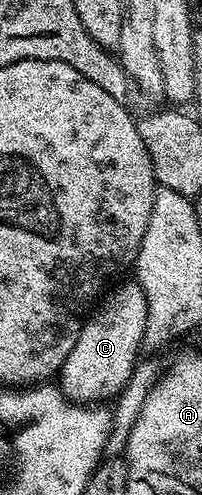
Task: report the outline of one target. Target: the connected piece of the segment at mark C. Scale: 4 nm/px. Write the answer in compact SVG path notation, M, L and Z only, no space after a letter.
M137 280L122 282L112 290L101 299L102 307L100 302L83 321L80 336L76 336L76 344L72 352L68 352L68 360L64 360L57 375L56 382L62 395L71 402L106 404L117 399L140 361L144 324L148 320L148 300Z

